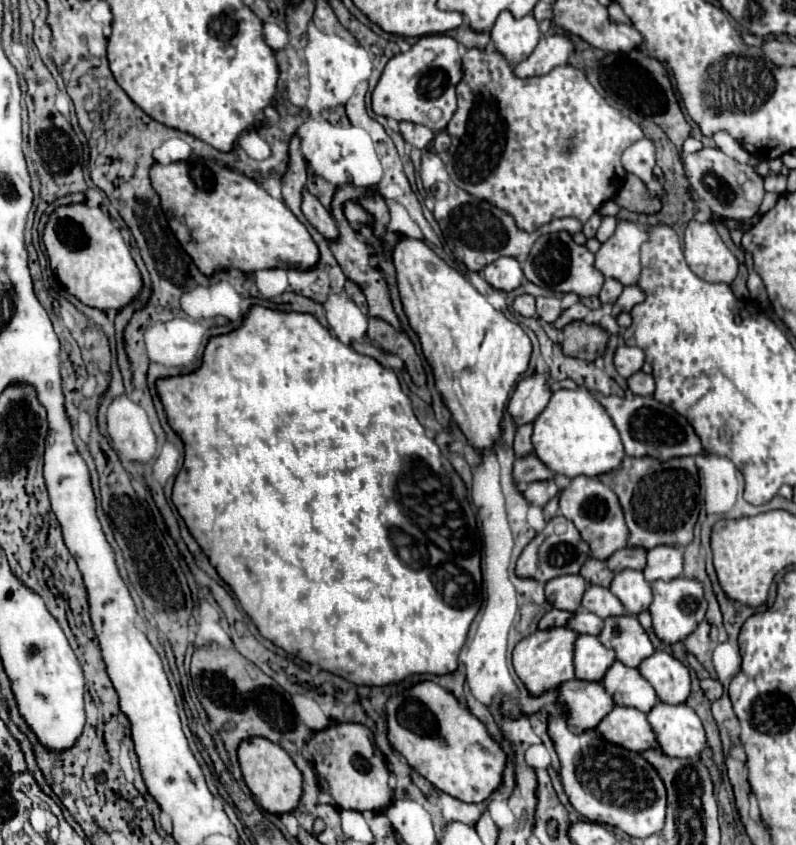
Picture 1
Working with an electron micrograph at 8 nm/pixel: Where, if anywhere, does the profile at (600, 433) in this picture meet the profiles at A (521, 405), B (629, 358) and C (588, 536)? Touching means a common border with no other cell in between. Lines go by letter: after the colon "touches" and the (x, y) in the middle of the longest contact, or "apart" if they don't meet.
A: touches (545, 407)
B: apart
C: touches (584, 475)

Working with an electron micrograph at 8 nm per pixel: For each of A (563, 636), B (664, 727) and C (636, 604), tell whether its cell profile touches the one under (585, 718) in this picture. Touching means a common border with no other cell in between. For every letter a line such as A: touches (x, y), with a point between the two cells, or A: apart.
A: touches (566, 681)
B: apart
C: apart

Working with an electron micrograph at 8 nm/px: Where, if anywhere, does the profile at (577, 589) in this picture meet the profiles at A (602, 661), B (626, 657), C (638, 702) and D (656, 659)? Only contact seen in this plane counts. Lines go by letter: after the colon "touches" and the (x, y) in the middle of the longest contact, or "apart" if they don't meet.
A: apart
B: apart
C: apart
D: apart

